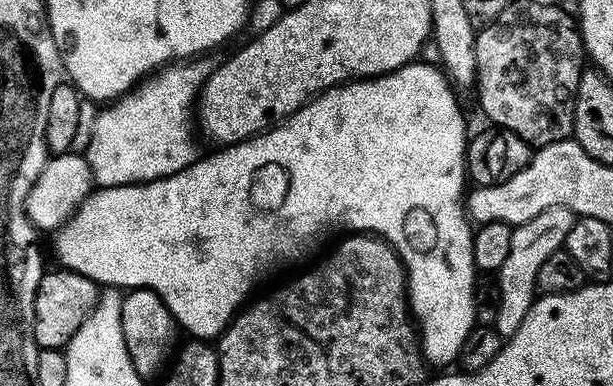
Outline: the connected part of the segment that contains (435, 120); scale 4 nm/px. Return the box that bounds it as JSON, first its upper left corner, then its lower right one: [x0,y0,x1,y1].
[55,59,478,365]

